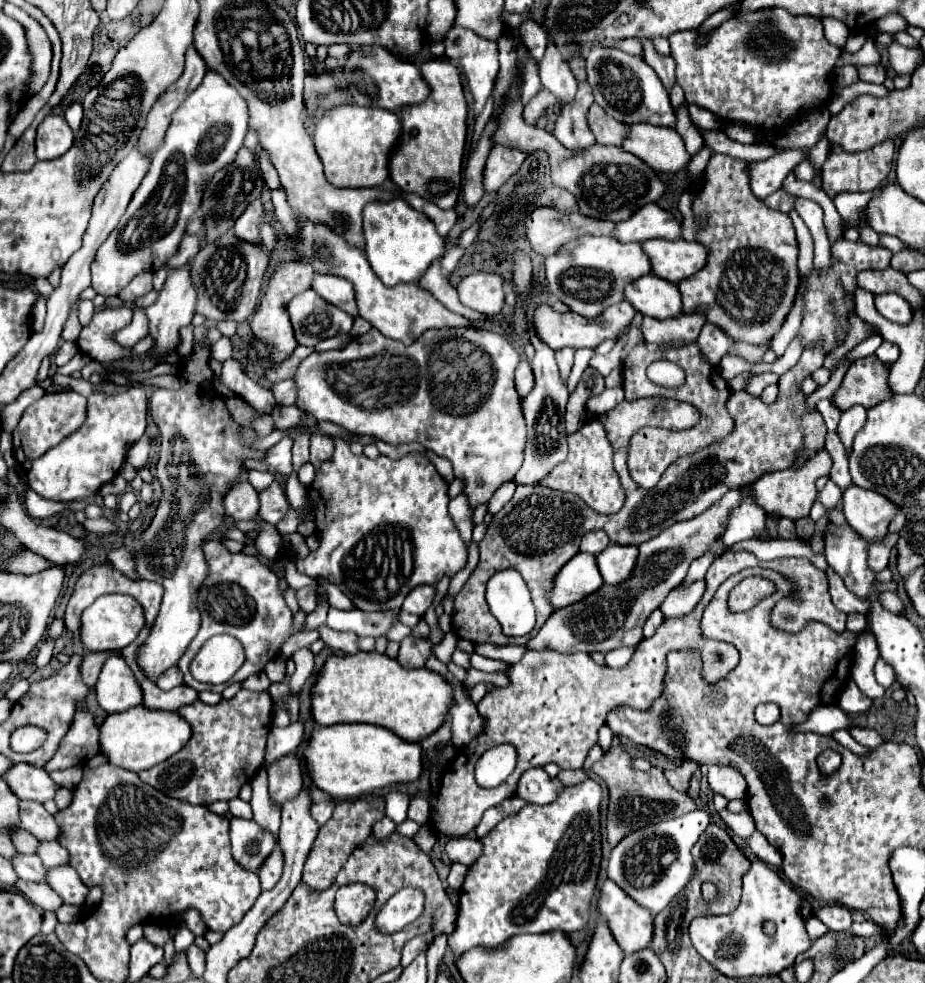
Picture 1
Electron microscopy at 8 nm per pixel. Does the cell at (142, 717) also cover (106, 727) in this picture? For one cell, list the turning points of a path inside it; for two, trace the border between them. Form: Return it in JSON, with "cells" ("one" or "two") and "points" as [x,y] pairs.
{"cells":"one","points":[[125,720]]}

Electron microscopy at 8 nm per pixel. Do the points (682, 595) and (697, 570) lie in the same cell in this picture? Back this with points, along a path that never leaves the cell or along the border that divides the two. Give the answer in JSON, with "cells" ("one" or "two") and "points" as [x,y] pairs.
{"cells":"two","points":[[681,584],[689,585],[693,582],[707,579]]}

